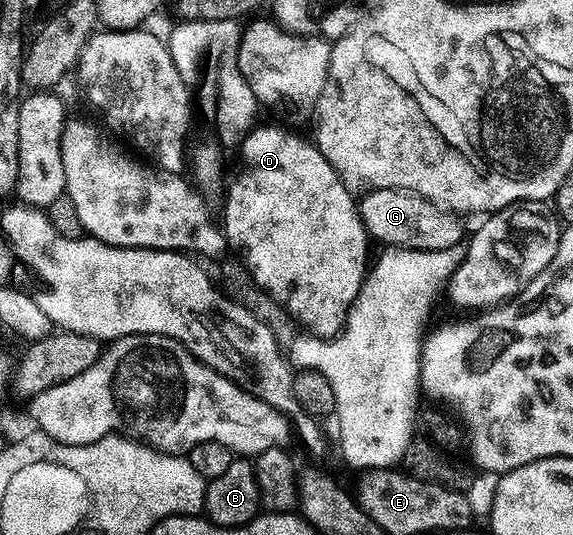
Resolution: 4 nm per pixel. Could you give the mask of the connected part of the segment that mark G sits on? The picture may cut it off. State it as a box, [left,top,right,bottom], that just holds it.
[358,188,466,254]

